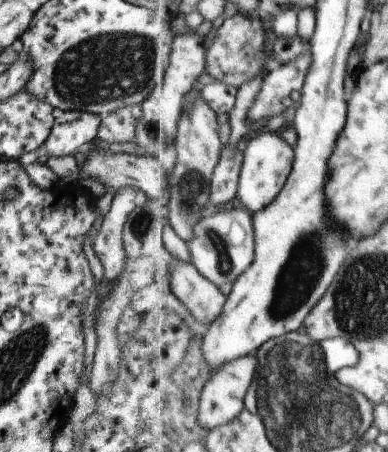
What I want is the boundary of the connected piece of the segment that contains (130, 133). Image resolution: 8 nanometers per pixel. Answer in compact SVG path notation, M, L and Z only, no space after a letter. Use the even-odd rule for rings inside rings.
M132 104L101 117L97 138L106 140L134 140L136 124L142 118L141 105Z

